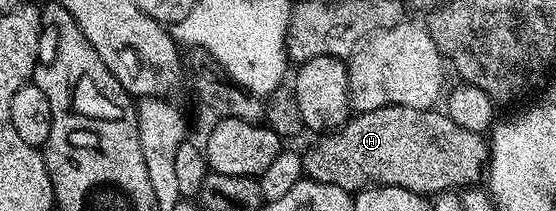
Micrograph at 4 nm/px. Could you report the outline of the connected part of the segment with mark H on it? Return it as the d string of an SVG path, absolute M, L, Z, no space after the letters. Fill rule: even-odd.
M385 105L376 111L351 116L338 130L319 136L310 150L305 150L302 167L305 176L312 181L328 183L353 195L360 189L371 189L373 185L404 187L413 193L441 195L459 187L474 187L483 180L488 169L488 141L481 133L464 131L444 111L437 108L417 109Z

